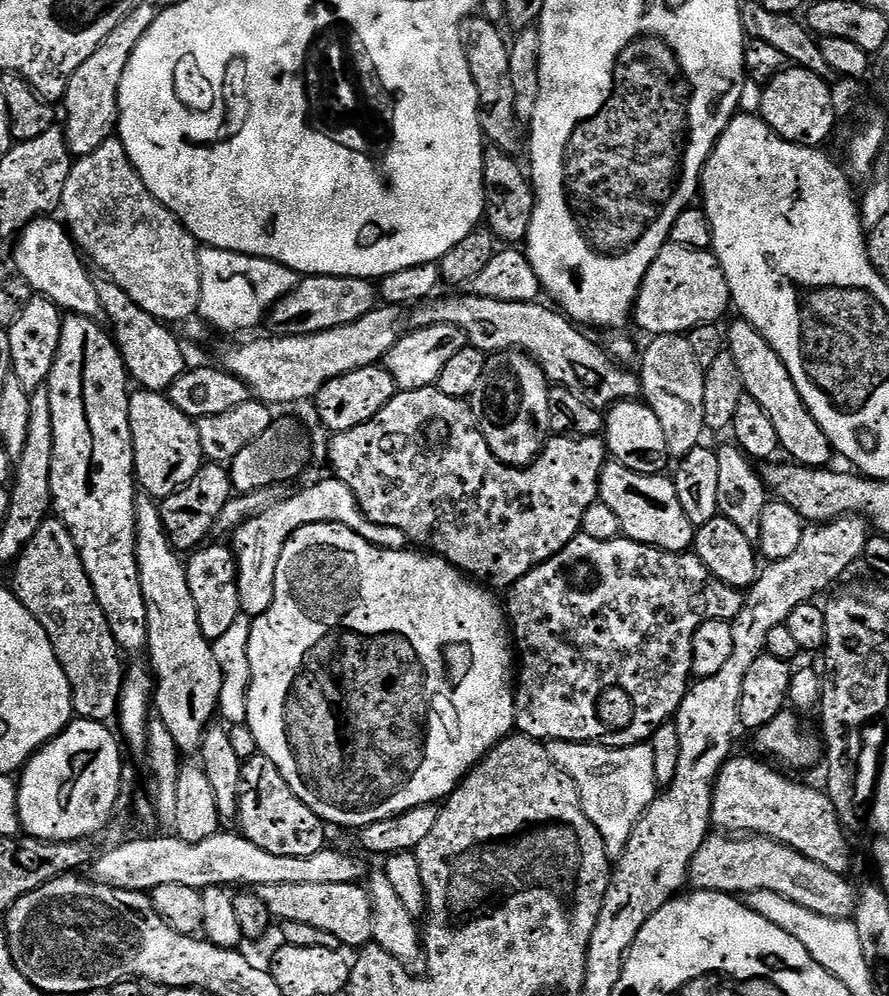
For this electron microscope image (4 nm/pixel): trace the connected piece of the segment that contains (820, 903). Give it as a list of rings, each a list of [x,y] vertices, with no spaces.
[[[709,835],[703,846],[694,854],[687,883],[702,892],[747,894],[754,890],[774,890],[774,894],[782,894],[782,898],[790,898],[790,902],[798,902],[798,906],[806,906],[806,910],[814,910],[814,914],[822,914],[826,918],[852,920],[856,911],[857,889],[848,878],[834,874],[834,870],[826,870],[826,866],[818,866],[818,862],[810,862],[810,858],[798,854],[798,850],[765,836]]]

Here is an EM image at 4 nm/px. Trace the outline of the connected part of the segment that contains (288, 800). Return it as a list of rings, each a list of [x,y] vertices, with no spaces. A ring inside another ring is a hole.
[[[257,754],[245,759],[242,782],[244,787],[240,790],[238,828],[240,827],[239,831],[245,838],[254,842],[254,846],[262,846],[262,850],[270,850],[270,854],[282,854],[286,858],[306,858],[310,854],[318,854],[324,849],[326,846],[324,821],[314,814],[314,810],[310,810],[310,806],[306,806],[306,802],[302,802],[302,798],[298,798],[298,794],[294,794],[294,790],[290,790],[286,778],[282,778],[278,766],[274,766],[274,762],[270,762],[270,758]]]

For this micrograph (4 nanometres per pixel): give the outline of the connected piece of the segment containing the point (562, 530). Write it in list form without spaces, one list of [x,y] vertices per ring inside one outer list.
[[[435,386],[409,392],[397,391],[396,396],[382,410],[378,410],[374,418],[370,418],[370,422],[362,426],[354,426],[354,430],[335,433],[331,439],[332,445],[328,448],[328,460],[332,463],[333,470],[336,471],[333,472],[335,479],[350,486],[360,509],[364,511],[366,518],[370,518],[370,522],[382,526],[394,526],[394,530],[402,530],[402,534],[406,534],[408,541],[417,549],[427,550],[429,553],[441,556],[446,563],[453,564],[471,579],[492,590],[511,588],[526,574],[533,572],[539,564],[545,564],[553,556],[562,552],[575,536],[581,535],[584,515],[590,510],[592,504],[597,503],[600,494],[600,475],[606,463],[606,444],[600,436],[553,435],[545,443],[544,451],[540,453],[539,458],[527,468],[512,468],[509,464],[503,464],[490,450],[484,433],[480,431],[471,403],[467,399],[450,398],[450,394],[442,394],[442,390]]]

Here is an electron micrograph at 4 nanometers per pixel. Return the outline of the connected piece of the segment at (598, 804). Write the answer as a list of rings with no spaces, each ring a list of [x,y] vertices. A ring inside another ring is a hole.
[[[554,740],[547,749],[557,766],[574,778],[586,818],[598,826],[598,834],[602,834],[602,842],[606,842],[609,857],[619,858],[630,842],[635,824],[658,795],[651,743],[608,748],[595,742],[579,744],[573,740]]]

